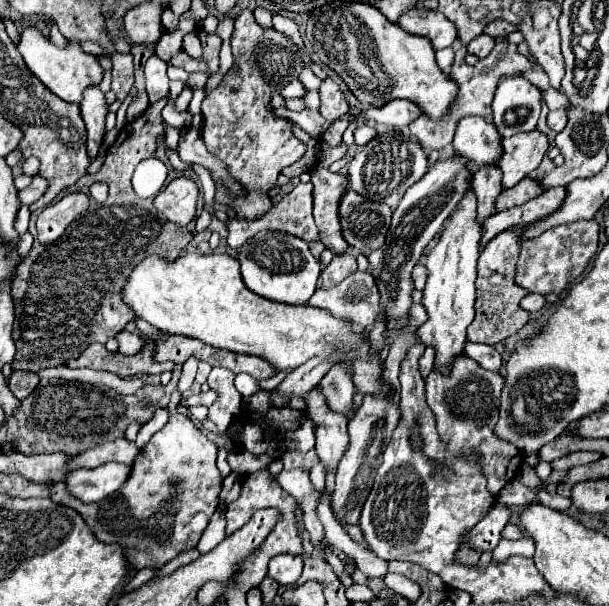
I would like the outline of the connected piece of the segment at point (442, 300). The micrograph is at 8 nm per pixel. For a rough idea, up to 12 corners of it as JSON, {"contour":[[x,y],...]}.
{"contour":[[472,175],[428,251],[418,329],[446,373],[474,319]]}

